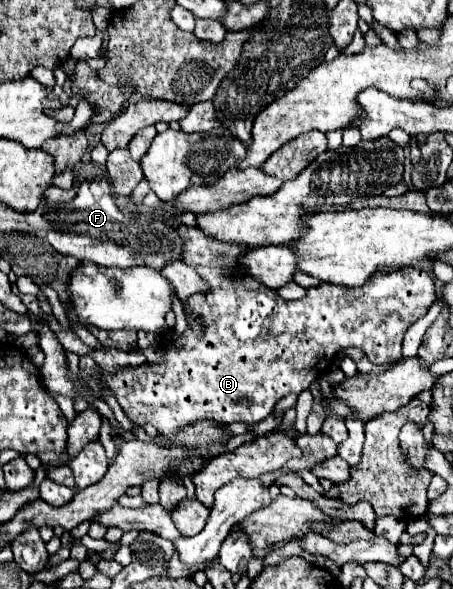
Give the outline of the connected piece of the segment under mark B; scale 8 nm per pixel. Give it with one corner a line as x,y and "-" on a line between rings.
184,225
178,229
178,233
186,243
182,261
194,267
208,283
212,283
212,293
192,295
186,301
188,307
184,307
188,317
192,315
200,321
200,333
196,333
190,323
184,333
166,331
162,339
166,355
160,363
146,363
152,369
122,367
112,373
100,371
94,375
82,369
78,371
78,377
90,389
92,397
104,399
104,391
110,391
130,421
140,427
150,423
164,437
174,437
182,427
194,425
204,419
218,425
260,423
274,411
274,405
282,397
308,389
310,383
318,379
330,363
334,363
334,357
342,347
362,349
366,357
376,365
396,363
402,359
400,349
404,333
414,321
424,317
430,305
436,301
432,277
418,267
388,271
388,275
372,275
372,279
364,283
364,287
340,287
332,283
320,283
318,287
312,287
312,297
284,301
274,289
260,285
252,277
230,279
222,273
224,269
236,269
238,259
248,251
246,247
220,243
206,237
202,231
196,231
196,227

